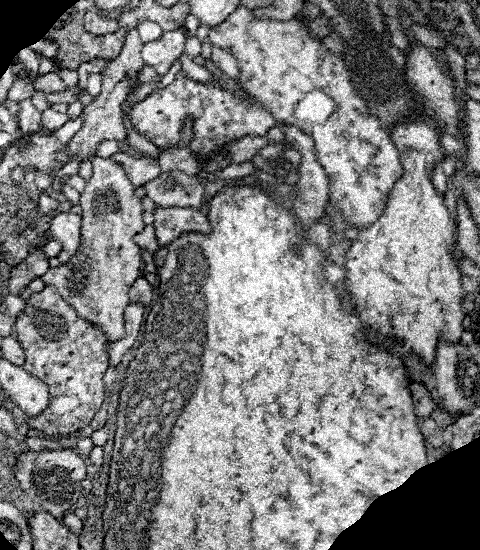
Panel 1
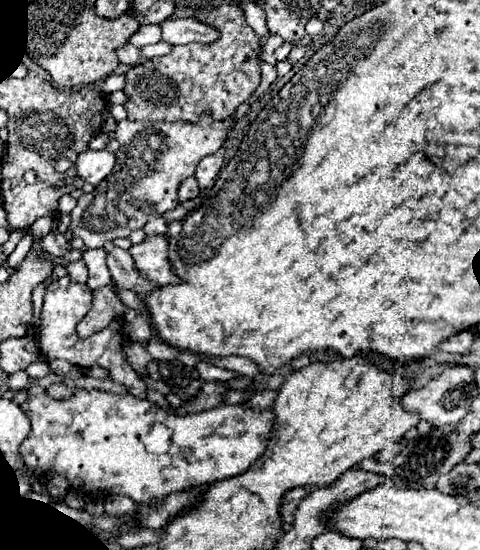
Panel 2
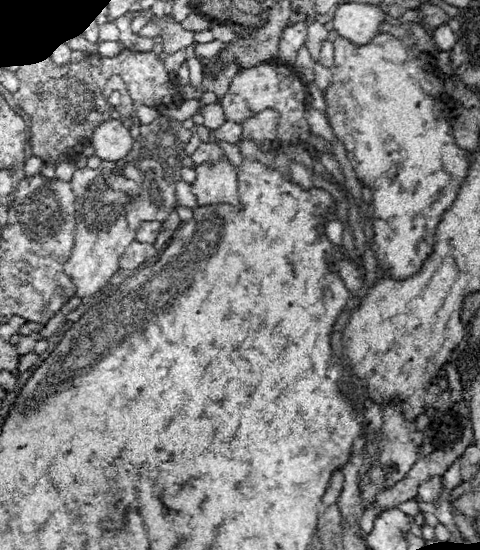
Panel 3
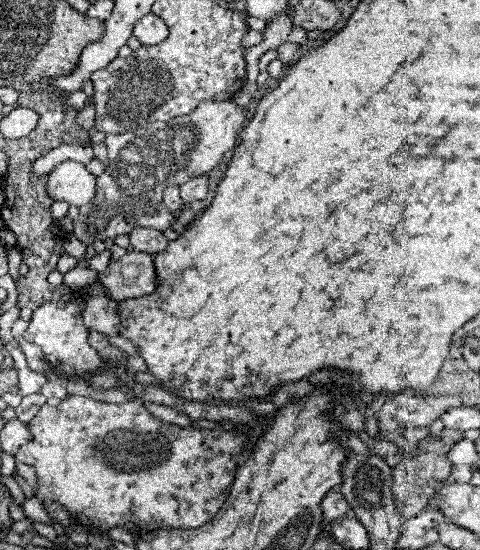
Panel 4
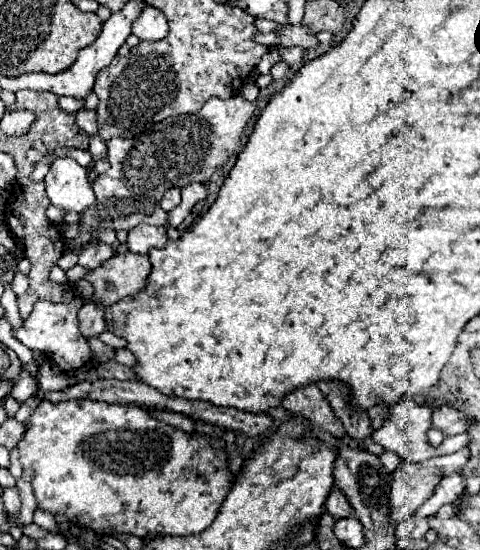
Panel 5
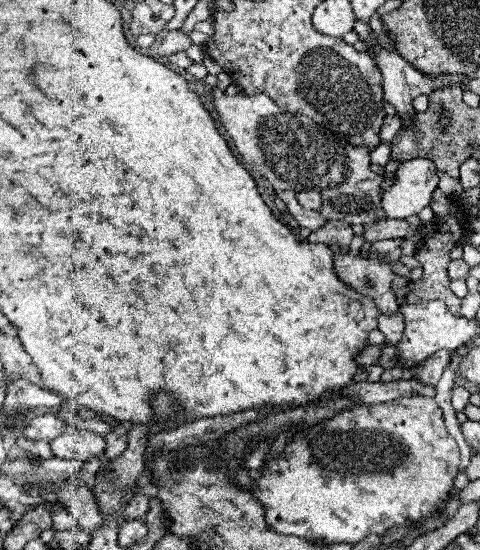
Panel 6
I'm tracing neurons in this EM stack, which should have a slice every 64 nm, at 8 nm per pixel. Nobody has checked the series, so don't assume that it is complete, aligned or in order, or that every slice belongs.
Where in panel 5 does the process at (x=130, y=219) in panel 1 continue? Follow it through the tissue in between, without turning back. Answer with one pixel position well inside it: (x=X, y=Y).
(x=182, y=150)

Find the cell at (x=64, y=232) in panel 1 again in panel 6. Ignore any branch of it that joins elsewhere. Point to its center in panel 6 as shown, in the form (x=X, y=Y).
(x=413, y=189)

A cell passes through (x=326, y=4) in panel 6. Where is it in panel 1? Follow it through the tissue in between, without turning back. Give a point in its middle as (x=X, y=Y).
(x=31, y=394)

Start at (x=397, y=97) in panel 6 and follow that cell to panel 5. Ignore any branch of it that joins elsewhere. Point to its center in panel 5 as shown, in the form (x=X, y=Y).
(x=78, y=82)

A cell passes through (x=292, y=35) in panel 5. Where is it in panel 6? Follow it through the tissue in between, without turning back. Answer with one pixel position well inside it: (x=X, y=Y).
(x=166, y=44)

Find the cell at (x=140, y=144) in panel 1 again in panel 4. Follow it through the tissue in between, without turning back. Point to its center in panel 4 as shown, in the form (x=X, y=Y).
(x=80, y=278)

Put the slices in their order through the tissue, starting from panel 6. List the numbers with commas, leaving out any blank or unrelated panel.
6, 5, 4, 3, 2, 1

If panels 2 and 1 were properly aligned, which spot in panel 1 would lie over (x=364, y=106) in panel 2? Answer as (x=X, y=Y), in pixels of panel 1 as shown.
(x=182, y=477)

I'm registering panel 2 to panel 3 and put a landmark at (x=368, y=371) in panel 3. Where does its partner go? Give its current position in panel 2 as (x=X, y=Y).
(x=351, y=392)

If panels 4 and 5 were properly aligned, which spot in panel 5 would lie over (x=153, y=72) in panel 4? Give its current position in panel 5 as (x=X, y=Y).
(x=153, y=72)

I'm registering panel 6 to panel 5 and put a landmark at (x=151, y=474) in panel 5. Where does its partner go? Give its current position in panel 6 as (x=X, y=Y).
(x=328, y=474)

